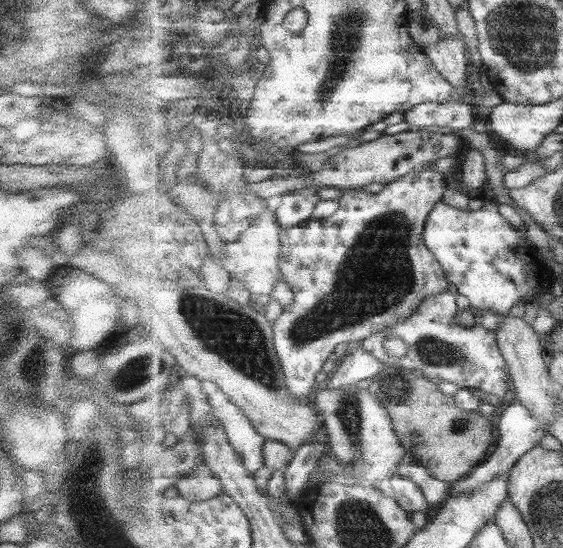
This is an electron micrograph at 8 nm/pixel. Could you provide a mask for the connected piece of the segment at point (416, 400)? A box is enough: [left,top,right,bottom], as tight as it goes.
[368,365,495,486]

